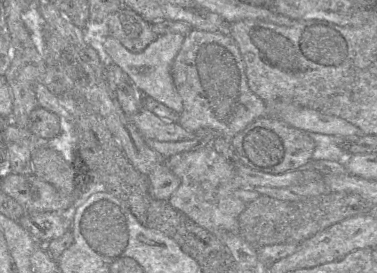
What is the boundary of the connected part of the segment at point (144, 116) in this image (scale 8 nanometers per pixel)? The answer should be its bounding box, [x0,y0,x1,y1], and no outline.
[129,108,195,142]

